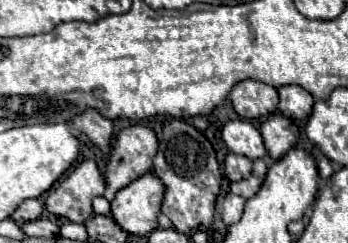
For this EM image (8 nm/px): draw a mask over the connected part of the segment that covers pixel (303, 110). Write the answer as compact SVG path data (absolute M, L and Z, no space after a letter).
M284 85L278 89L280 95L280 103L278 103L278 111L284 113L284 117L288 119L308 119L314 99L312 95L298 87L298 85Z

